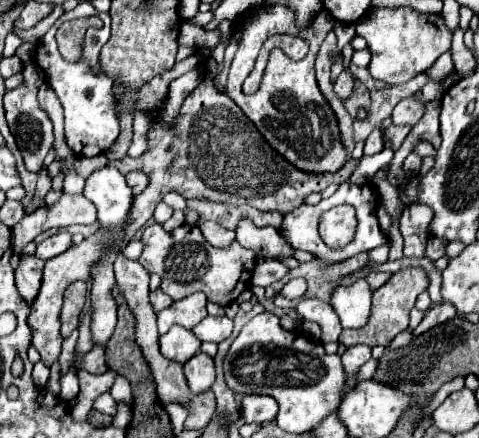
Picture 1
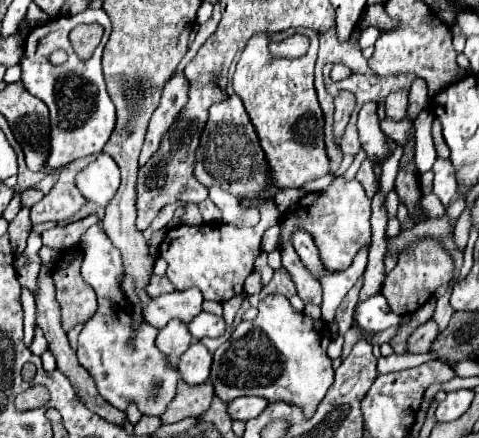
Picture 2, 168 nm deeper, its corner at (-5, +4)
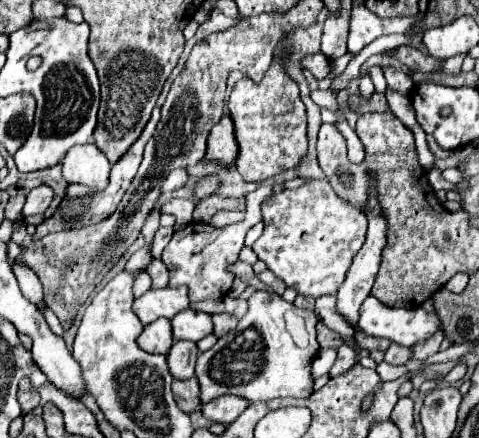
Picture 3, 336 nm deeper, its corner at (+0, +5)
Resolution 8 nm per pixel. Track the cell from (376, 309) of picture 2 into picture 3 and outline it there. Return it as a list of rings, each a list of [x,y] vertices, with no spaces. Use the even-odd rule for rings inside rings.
[[[372,295],[360,307],[360,329],[374,337],[386,337],[394,343],[412,347],[426,339],[440,325],[438,315],[418,309],[392,309]]]

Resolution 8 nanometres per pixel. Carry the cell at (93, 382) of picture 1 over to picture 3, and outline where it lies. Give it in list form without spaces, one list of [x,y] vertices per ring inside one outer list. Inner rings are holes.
[[[144,245],[140,251],[136,251],[136,253],[126,261],[124,271],[126,271],[126,273],[138,273],[138,271],[146,269],[146,265],[148,265],[150,259],[152,259],[152,253],[150,253],[148,249],[150,249],[150,247]]]

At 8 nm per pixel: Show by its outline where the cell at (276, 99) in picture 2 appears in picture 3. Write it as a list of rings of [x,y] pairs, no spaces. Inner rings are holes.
[[[290,47],[280,49],[260,83],[244,77],[232,87],[228,109],[234,119],[236,141],[240,147],[236,169],[246,181],[262,183],[270,177],[286,173],[288,169],[296,171],[308,153],[306,107],[300,99],[298,83],[286,73],[288,55]]]

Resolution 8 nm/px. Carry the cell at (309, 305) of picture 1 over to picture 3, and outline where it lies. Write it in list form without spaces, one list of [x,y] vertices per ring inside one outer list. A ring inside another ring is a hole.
[[[326,179],[312,181],[300,189],[284,189],[282,193],[274,193],[268,201],[264,201],[262,217],[264,217],[262,219],[264,233],[252,245],[252,249],[256,251],[258,259],[262,259],[276,277],[280,277],[288,287],[296,289],[304,297],[316,299],[322,295],[334,295],[344,281],[348,265],[352,265],[354,253],[360,251],[366,239],[368,223],[364,211],[344,201],[342,197],[336,197],[336,191]]]

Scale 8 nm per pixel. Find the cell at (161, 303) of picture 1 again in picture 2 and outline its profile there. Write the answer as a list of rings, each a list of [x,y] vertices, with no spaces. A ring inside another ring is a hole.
[[[151,276],[151,282],[147,284],[147,288],[145,288],[145,292],[151,296],[151,298],[155,298],[155,296],[161,296],[161,294],[167,294],[167,292],[173,292],[175,288],[173,288],[173,284],[169,282],[169,278],[167,276]]]

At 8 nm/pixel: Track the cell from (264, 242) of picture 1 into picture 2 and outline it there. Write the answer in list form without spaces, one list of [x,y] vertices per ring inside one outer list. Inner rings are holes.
[[[209,188],[209,200],[223,212],[223,222],[227,224],[237,224],[237,226],[255,226],[259,212],[243,210],[237,202],[235,196],[219,190],[219,188]]]

